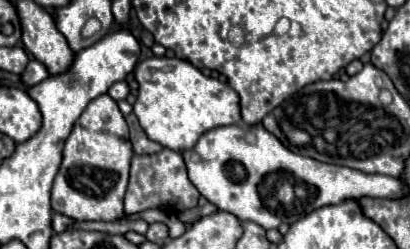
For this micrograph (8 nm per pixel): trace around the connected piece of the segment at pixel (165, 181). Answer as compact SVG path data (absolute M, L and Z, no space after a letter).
M163 148L157 154L147 156L133 156L131 160L131 178L125 194L125 214L135 214L149 208L159 208L165 212L183 212L187 208L197 206L199 190L191 184L187 176L185 160L179 152Z

